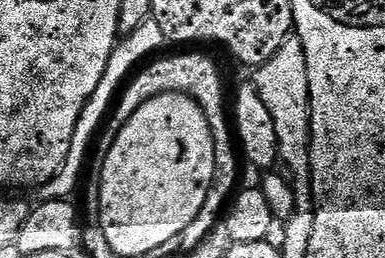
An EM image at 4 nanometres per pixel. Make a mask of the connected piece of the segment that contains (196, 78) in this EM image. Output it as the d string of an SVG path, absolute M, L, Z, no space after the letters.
M181 50L178 52L181 52L178 56L165 56L162 60L154 59L152 62L149 62L154 62L154 64L146 63L132 77L132 80L134 79L133 85L131 85L131 80L128 87L124 89L124 92L126 91L125 96L131 103L128 104L127 101L118 99L115 107L112 109L111 115L108 117L107 124L110 124L113 130L120 129L121 125L127 119L127 113L130 111L131 105L136 106L142 103L142 101L154 95L158 90L183 92L192 98L203 110L203 114L207 118L209 129L213 135L215 174L213 175L213 185L209 187L209 198L206 200L204 207L206 213L213 212L216 208L223 207L222 209L224 209L226 207L227 201L234 195L233 187L237 184L237 160L239 161L239 152L235 147L235 132L231 127L231 116L227 111L227 104L225 108L225 84L221 81L221 72L217 69L216 62L211 57L204 56L201 53L204 51Z

